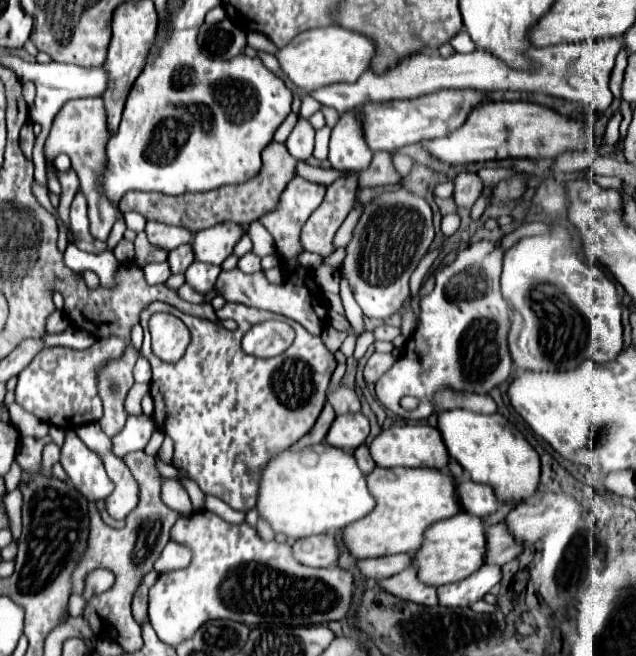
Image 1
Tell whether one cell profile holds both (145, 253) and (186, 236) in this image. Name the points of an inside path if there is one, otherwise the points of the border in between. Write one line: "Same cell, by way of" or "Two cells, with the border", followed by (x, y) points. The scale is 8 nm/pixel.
Two cells, with the border (144, 231), (145, 233), (147, 233), (147, 238), (150, 243), (154, 244), (156, 247), (160, 249), (167, 249), (167, 251), (169, 252)

